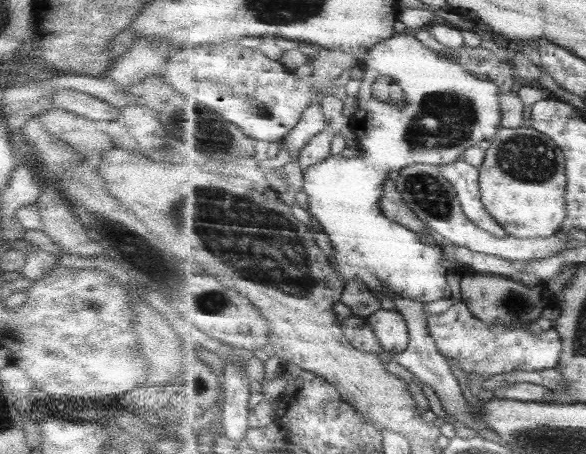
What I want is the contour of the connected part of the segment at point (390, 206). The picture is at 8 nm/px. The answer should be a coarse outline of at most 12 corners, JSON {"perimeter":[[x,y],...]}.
{"perimeter":[[386,180],[380,203],[394,222],[428,233],[426,223],[404,202],[395,182]]}

